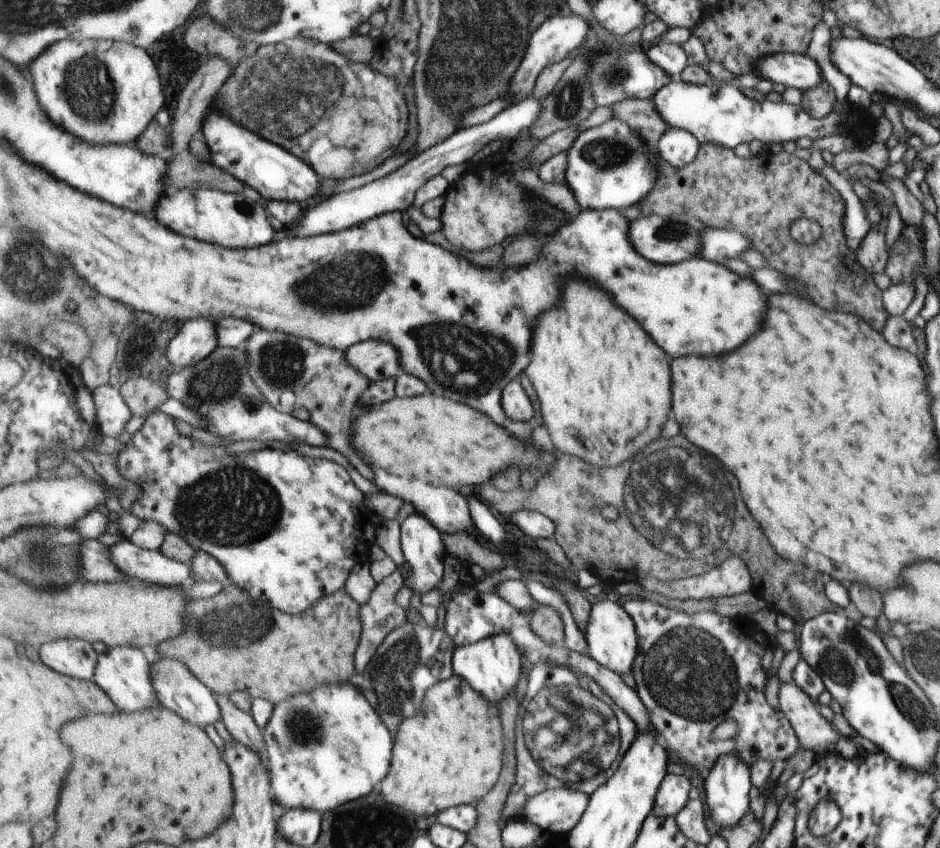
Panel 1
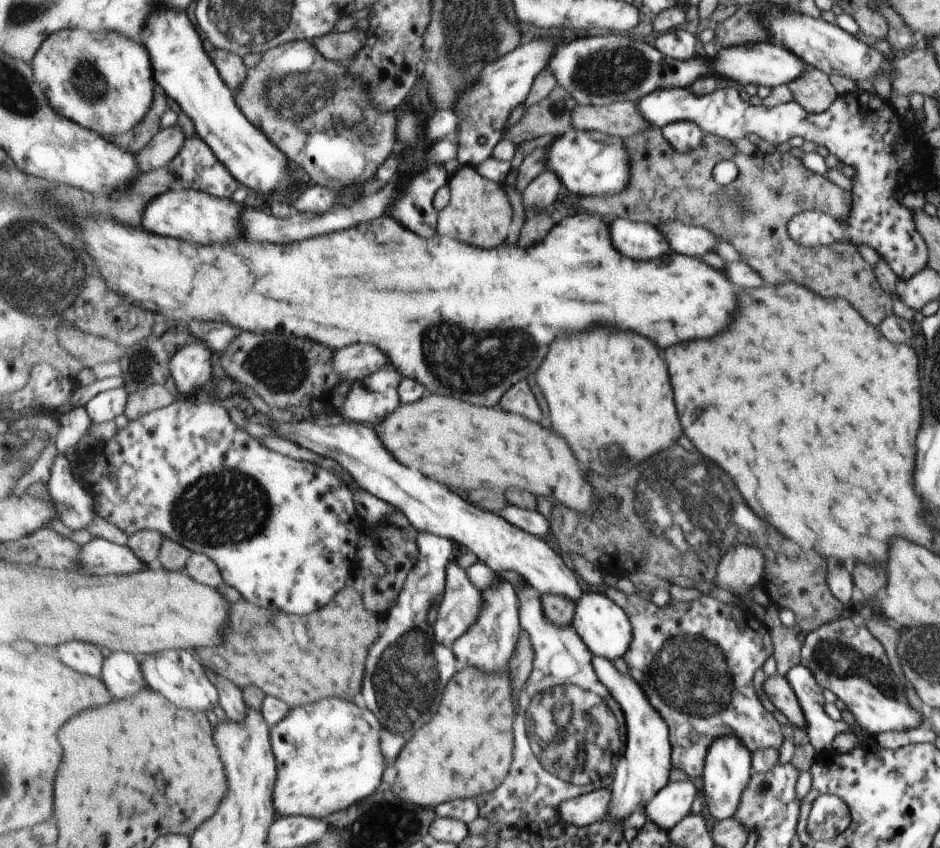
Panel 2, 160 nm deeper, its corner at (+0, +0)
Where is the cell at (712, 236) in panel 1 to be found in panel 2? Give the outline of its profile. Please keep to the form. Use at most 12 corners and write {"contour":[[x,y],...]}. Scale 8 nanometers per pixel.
{"contour":[[657,222],[673,254],[701,259],[718,238],[702,226]]}

